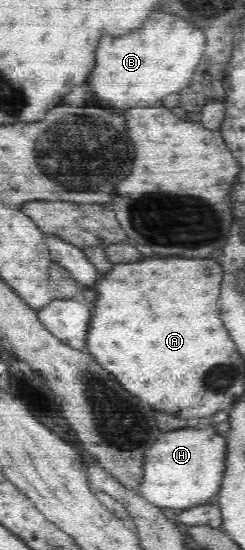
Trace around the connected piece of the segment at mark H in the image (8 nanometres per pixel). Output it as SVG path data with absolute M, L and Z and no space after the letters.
M212 425L171 430L146 450L144 473L135 490L159 508L184 510L214 502L224 475L226 450L226 438L216 433Z

